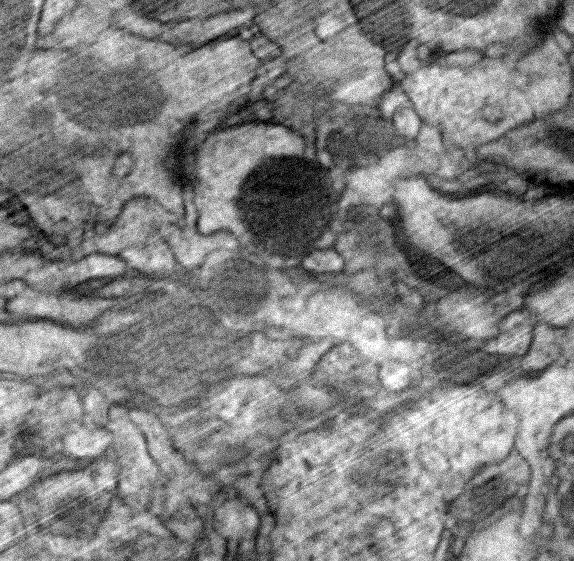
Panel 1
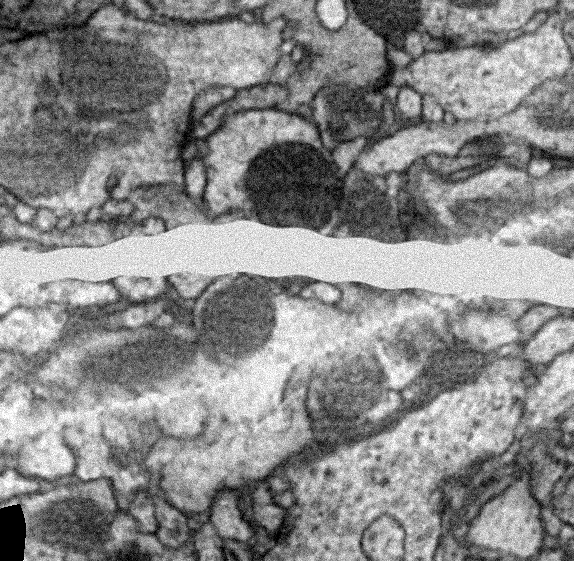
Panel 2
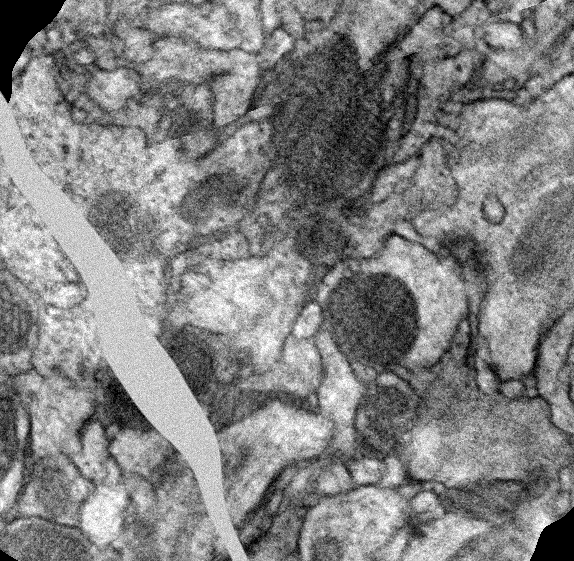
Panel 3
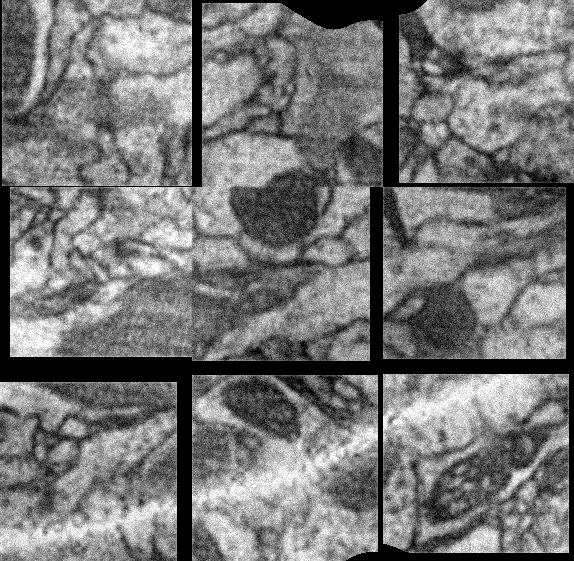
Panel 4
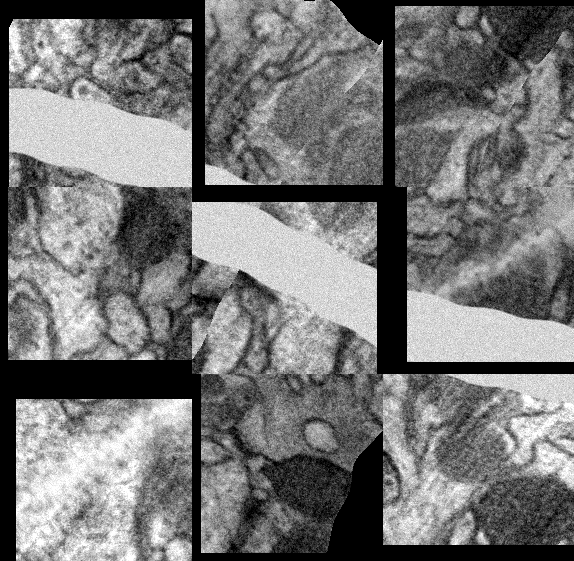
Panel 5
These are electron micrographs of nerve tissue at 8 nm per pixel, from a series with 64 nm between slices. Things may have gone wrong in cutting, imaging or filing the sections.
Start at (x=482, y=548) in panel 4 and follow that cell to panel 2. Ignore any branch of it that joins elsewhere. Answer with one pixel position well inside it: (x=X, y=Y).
(x=511, y=522)

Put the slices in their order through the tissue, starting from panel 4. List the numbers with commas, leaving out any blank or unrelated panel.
4, 3, 1, 5, 2

